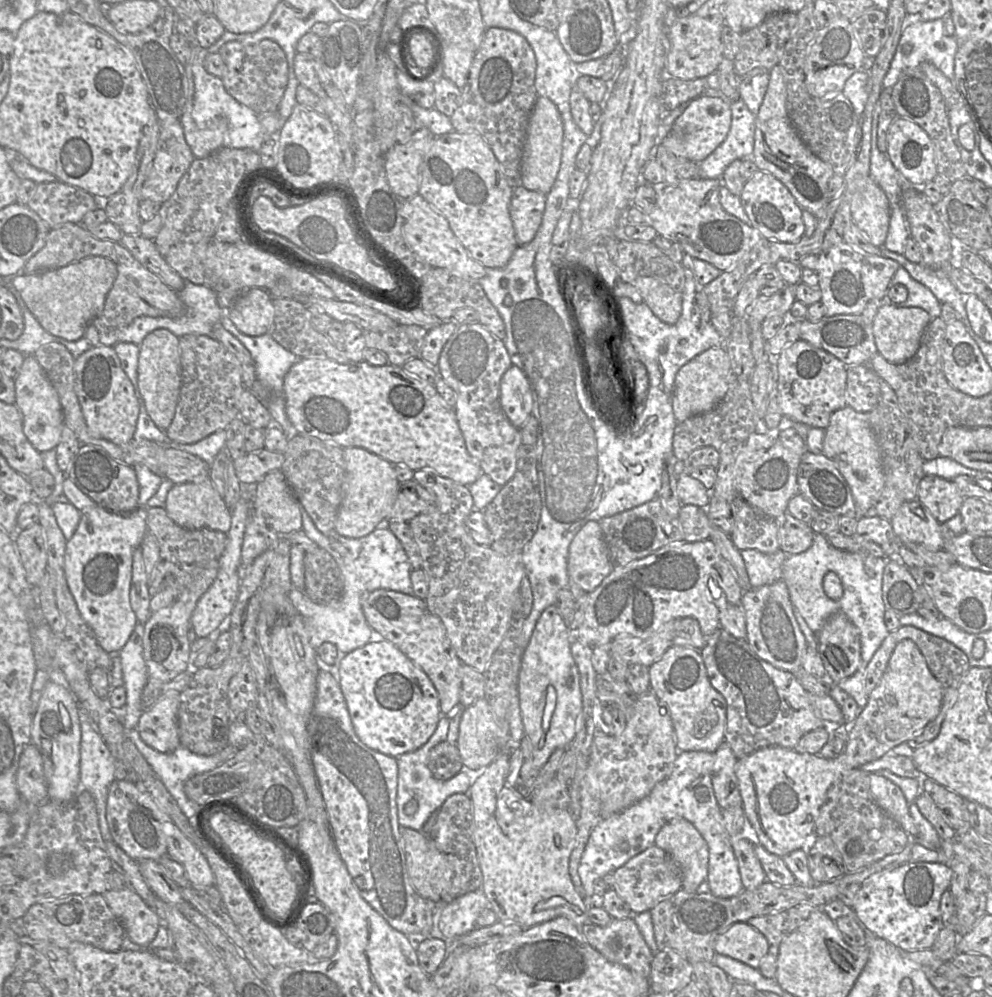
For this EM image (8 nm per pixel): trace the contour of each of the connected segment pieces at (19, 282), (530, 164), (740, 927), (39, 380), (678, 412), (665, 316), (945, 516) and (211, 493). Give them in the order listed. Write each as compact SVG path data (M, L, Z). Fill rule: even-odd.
M91 256L56 269L17 274L9 281L45 331L67 341L76 341L84 337L88 324L102 312L116 276L113 261Z
M539 96L528 121L521 161L521 186L544 195L550 192L561 166L563 138L564 126L559 110L550 99Z
M747 923L731 925L714 940L714 952L724 955L752 968L758 969L768 953L769 944L765 936Z
M25 356L21 369L14 379L15 405L23 416L23 432L40 453L55 450L61 439L64 415L59 396L44 370L33 356Z
M710 348L690 360L680 368L675 377L672 407L677 422L715 408L736 379L730 357L724 348Z
M639 277L633 283L653 314L662 322L675 324L682 312L682 293L653 277Z
M926 475L919 484L917 500L927 507L940 523L945 523L957 515L964 499L953 480Z
M209 478L199 482L174 485L167 494L164 509L176 524L186 529L210 529L227 533L231 528L231 509Z

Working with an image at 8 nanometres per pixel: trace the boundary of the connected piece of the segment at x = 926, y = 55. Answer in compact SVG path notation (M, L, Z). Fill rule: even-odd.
M907 14L903 23L903 29L909 29L909 40L906 44L911 45L911 52L908 55L903 54L901 46L898 44L890 68L883 81L884 88L892 88L906 70L919 67L924 62L933 64L947 78L953 81L957 42L955 37L945 34L944 19L924 21L919 15Z

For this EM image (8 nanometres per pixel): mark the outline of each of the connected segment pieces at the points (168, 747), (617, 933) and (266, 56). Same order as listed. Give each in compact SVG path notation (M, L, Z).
M168 691L148 710L142 712L136 730L147 746L169 753L180 746L177 713L178 691Z
M631 917L612 919L605 927L585 924L580 927L580 933L607 960L649 980L654 953Z
M264 39L256 44L232 41L224 44L218 53L224 61L221 80L228 94L258 116L277 111L288 83L288 62L275 41Z

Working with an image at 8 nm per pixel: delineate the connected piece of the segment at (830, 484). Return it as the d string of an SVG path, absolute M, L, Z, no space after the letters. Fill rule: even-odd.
M808 451L803 456L798 469L797 481L799 493L807 498L815 509L825 510L840 516L856 517L855 501L849 484L836 463L823 453Z

